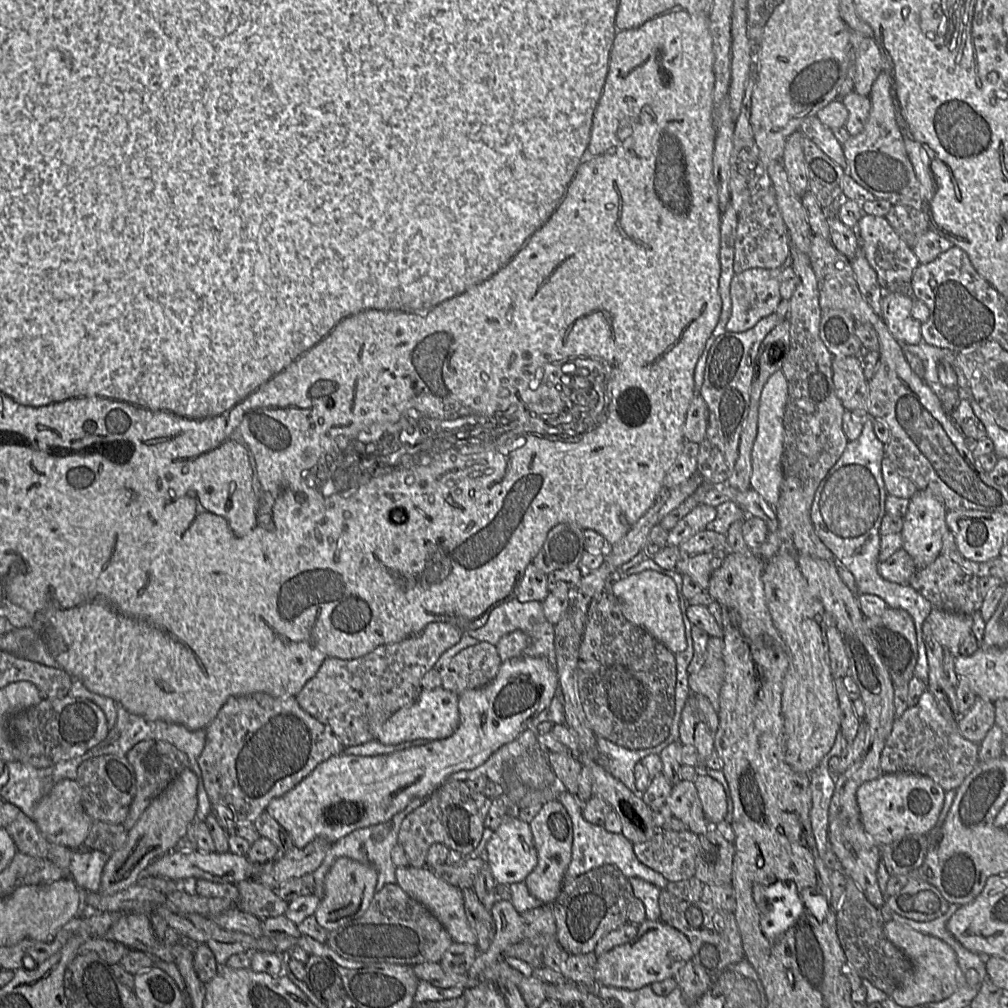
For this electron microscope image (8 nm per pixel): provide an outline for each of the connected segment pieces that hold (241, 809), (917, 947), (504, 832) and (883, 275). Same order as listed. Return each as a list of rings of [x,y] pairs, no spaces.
[[[256,693],[246,696],[233,696],[225,702],[216,717],[206,727],[205,746],[198,758],[198,765],[202,775],[203,786],[211,805],[223,806],[229,809],[238,820],[253,822],[266,810],[268,804],[274,798],[280,797],[291,790],[304,777],[312,772],[318,764],[341,753],[343,748],[344,747],[332,732],[331,728],[304,711],[298,704],[295,696],[273,697],[264,693]]]
[[[895,920],[885,923],[884,934],[911,961],[912,968],[889,998],[903,1007],[914,1007],[930,1002],[941,1002],[955,993],[963,984],[964,976],[954,949],[943,940],[918,932]]]
[[[512,818],[502,823],[493,831],[482,856],[479,858],[483,858],[489,865],[498,885],[511,885],[524,882],[538,862],[537,850],[529,823],[519,818]]]
[[[864,214],[856,226],[856,233],[870,266],[877,274],[878,282],[884,292],[898,291],[911,283],[913,272],[920,262],[906,242],[899,237],[885,217]]]

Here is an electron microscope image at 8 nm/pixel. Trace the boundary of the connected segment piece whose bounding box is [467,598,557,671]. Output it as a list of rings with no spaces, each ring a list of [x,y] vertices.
[[[516,598],[510,599],[494,608],[487,622],[482,627],[471,630],[467,634],[477,639],[479,642],[488,642],[497,645],[504,635],[515,630],[521,630],[531,638],[531,644],[524,650],[522,655],[542,657],[557,671],[554,643],[555,626],[546,619],[542,608],[542,602],[540,601],[520,602]]]

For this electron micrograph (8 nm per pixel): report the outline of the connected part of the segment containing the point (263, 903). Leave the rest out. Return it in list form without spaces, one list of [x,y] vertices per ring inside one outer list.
[[[255,878],[242,880],[236,885],[239,890],[239,899],[237,901],[237,906],[243,911],[256,916],[260,920],[283,915],[287,910],[289,902],[282,900],[276,894],[275,889],[262,884]]]

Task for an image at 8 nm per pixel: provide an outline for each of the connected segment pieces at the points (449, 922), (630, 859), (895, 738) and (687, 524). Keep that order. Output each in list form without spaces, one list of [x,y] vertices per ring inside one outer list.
[[[411,865],[396,868],[396,884],[411,898],[424,905],[443,925],[454,943],[476,944],[477,937],[471,929],[464,907],[463,890],[437,877],[432,869]]]
[[[568,791],[562,792],[557,801],[565,807],[571,817],[573,823],[573,844],[571,862],[564,875],[563,883],[573,881],[582,873],[592,869],[604,866],[617,866],[621,872],[627,877],[636,876],[650,884],[654,884],[663,890],[669,883],[660,873],[642,864],[634,853],[634,844],[629,841],[622,833],[615,834],[608,832],[603,826],[591,824],[585,820],[582,810],[583,804],[580,804],[574,795]]]
[[[926,689],[920,696],[917,705],[908,707],[901,717],[895,718],[881,753],[880,766],[884,774],[906,772],[928,776],[947,792],[961,786],[964,779],[978,764],[978,752],[979,744],[971,742],[961,735],[957,721],[949,721],[942,715],[935,697]]]
[[[698,505],[669,531],[667,546],[680,546],[698,532],[705,530],[707,524],[713,521],[716,515],[716,507]]]

